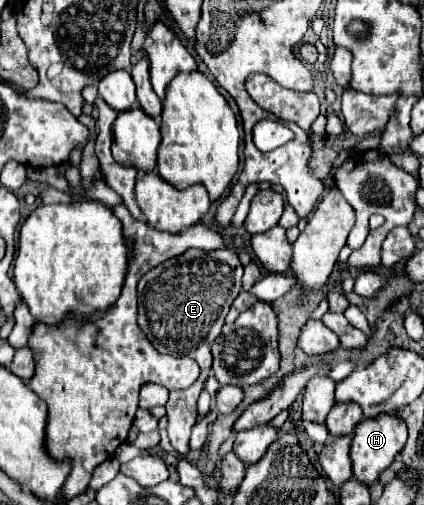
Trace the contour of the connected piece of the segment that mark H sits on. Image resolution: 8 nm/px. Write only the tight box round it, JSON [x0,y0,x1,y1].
[352,414,406,484]

